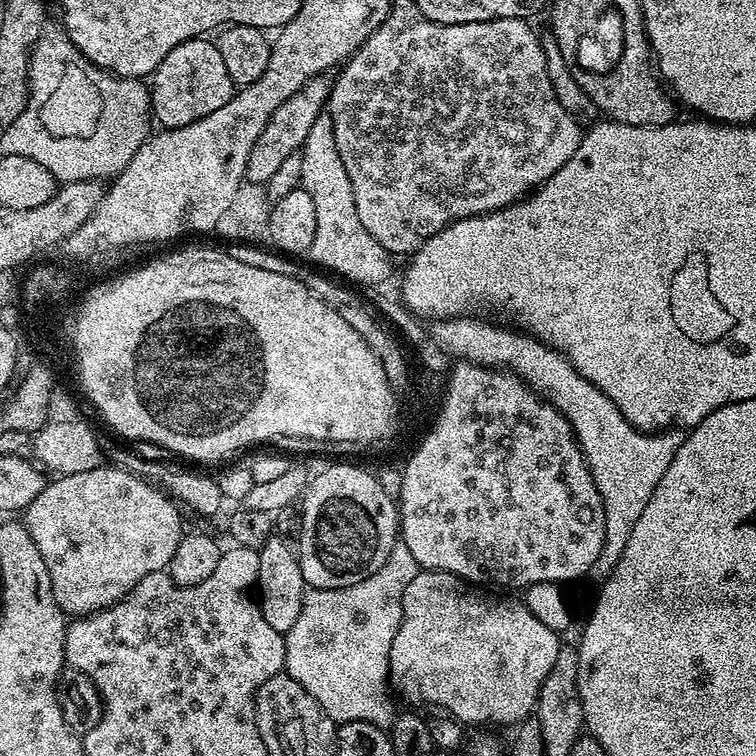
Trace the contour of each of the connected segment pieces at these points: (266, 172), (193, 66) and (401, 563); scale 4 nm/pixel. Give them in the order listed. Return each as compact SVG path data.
M324 74L315 76L306 82L306 86L302 86L302 90L298 90L298 94L290 94L290 98L286 98L286 102L282 102L282 106L270 114L270 122L266 122L262 134L258 134L258 142L254 142L254 150L250 150L250 158L246 162L244 179L249 185L267 185L268 179L282 167L282 162L290 158L290 154L301 151L314 120L326 110L330 93L332 80Z
M197 38L174 46L150 77L152 118L161 129L190 126L214 110L222 110L234 95L234 83L222 62L218 46L208 38Z
M397 542L390 550L390 558L386 558L386 562L382 562L382 566L378 566L378 570L370 574L370 578L362 578L362 582L354 582L354 586L305 591L302 614L298 614L294 626L290 626L284 638L284 672L298 681L337 725L370 722L379 728L391 729L394 709L392 710L392 696L388 693L390 646L394 642L394 634L398 634L398 626L404 620L402 598L406 594L406 586L414 582L421 570L420 564L414 562L414 554L406 550L403 542Z

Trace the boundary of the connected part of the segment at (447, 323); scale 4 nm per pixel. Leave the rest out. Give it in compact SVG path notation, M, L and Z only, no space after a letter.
M453 316L447 320L437 320L430 328L432 338L449 357L471 364L483 364L493 370L515 372L533 392L554 405L570 422L572 433L580 443L584 461L592 471L594 486L598 486L598 494L602 498L604 545L591 575L606 578L618 558L622 558L622 550L626 550L634 522L642 518L646 502L650 502L658 482L662 482L666 466L674 462L674 454L678 454L678 446L682 446L684 436L676 430L641 432L598 386L594 386L594 382L578 374L564 353L540 343L535 336L523 331L511 332L508 328L499 328L496 324L487 324L480 319L484 318Z

